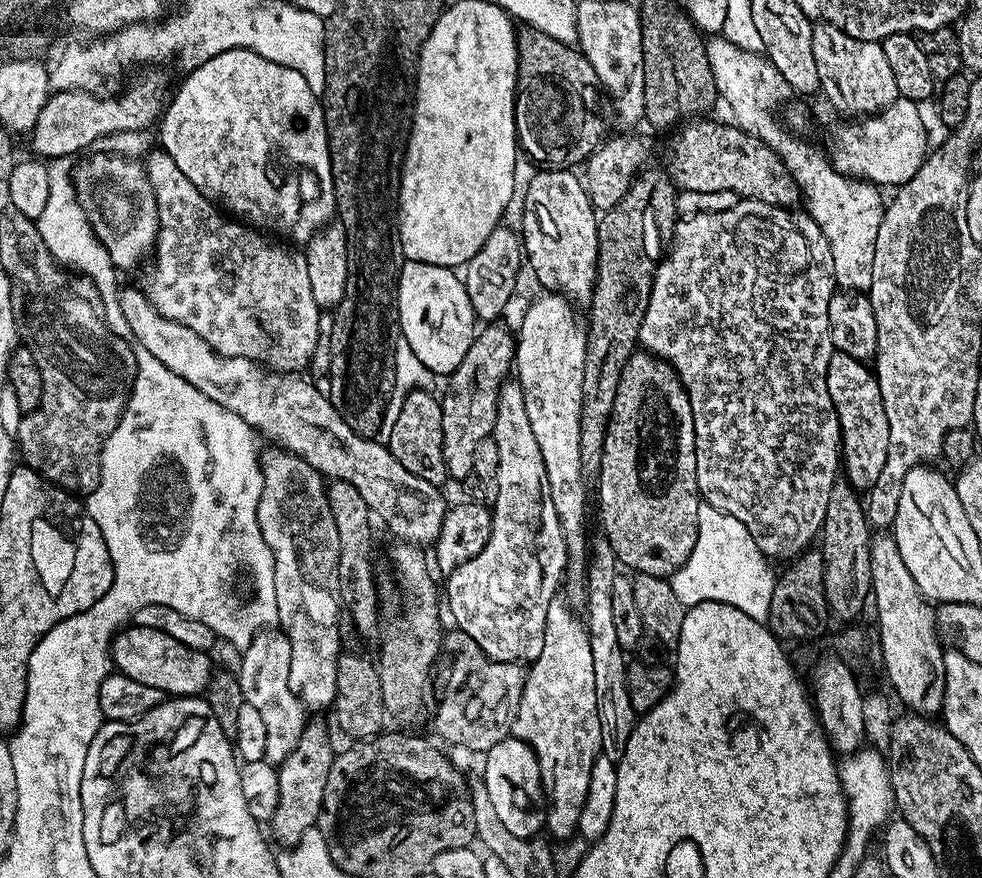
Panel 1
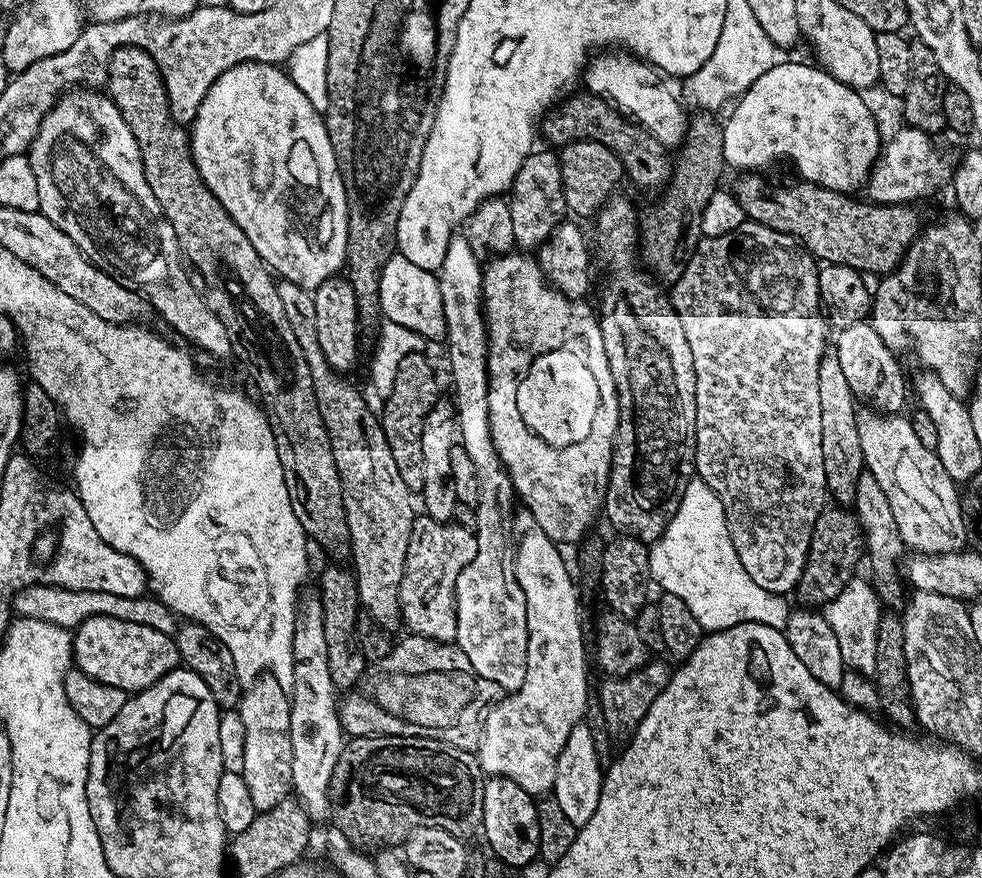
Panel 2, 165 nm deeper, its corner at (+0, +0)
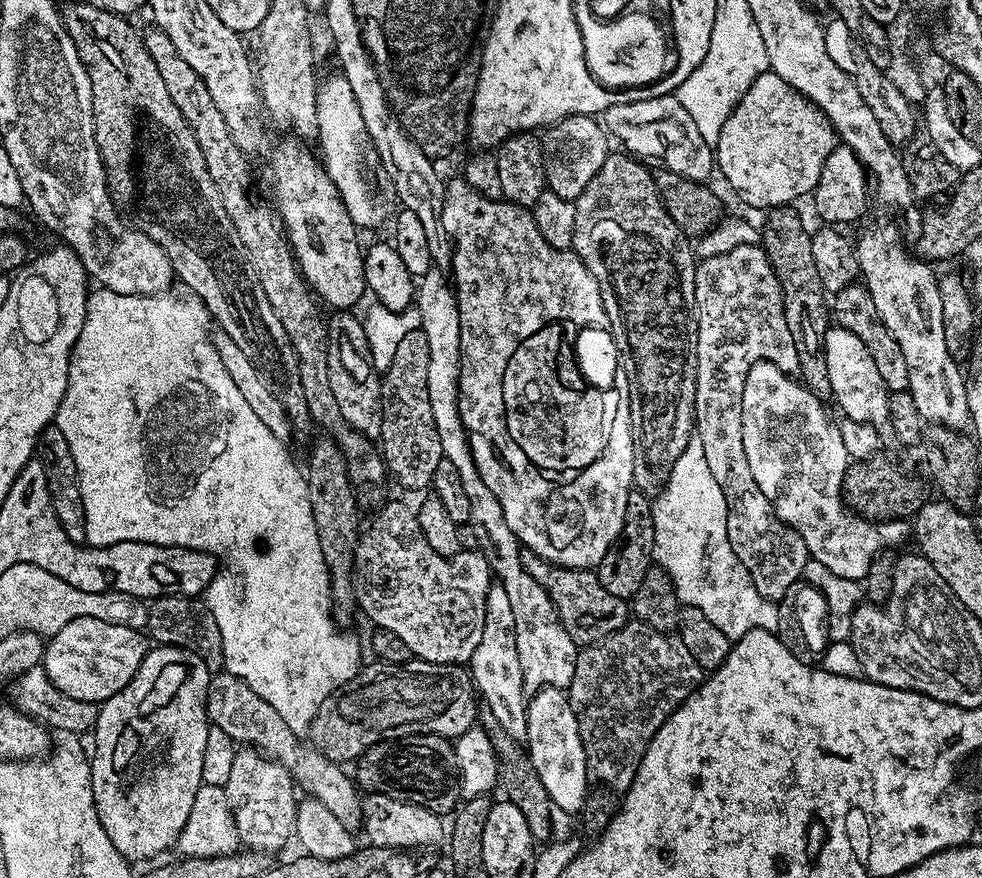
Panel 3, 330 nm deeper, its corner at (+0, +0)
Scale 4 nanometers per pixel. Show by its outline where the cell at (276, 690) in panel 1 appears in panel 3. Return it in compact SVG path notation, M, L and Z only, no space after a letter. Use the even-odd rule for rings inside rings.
M237 747L234 766L223 789L232 807L234 826L238 826L240 843L245 849L273 854L287 840L293 839L296 831L297 789L291 774L276 761L254 747Z

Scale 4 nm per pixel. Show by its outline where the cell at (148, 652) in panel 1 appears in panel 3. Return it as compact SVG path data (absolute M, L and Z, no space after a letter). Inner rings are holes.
M74 618L47 641L42 667L62 694L99 706L134 678L149 647L149 637L141 629L102 622L102 618Z

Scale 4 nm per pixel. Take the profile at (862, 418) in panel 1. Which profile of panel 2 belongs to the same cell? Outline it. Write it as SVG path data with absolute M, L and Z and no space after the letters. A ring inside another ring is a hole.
M871 322L845 324L836 336L834 351L850 390L861 401L867 402L881 413L900 414L905 411L904 399L910 396L910 384L904 377L904 368L896 361L897 353L886 346Z

